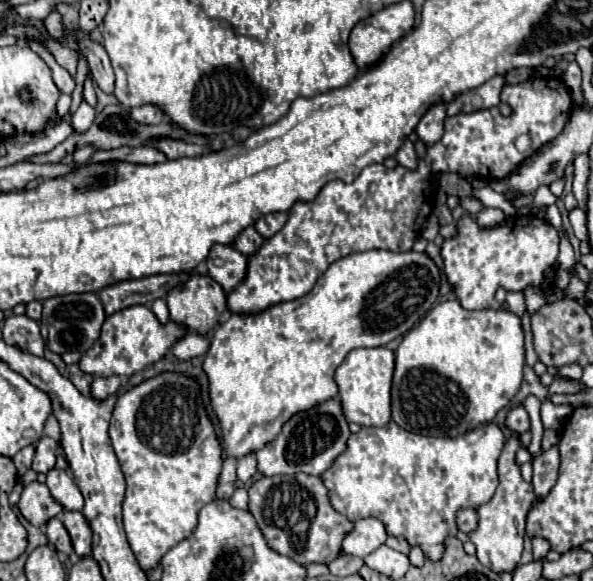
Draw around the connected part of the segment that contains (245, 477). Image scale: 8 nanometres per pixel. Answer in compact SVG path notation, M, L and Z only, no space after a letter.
M250 454L238 462L238 478L242 482L250 482L256 474L256 456Z

